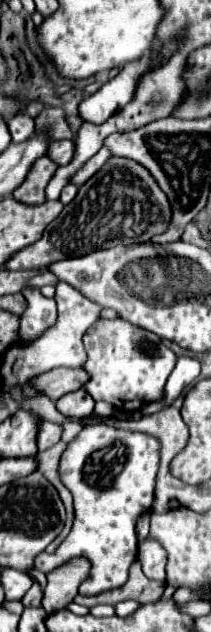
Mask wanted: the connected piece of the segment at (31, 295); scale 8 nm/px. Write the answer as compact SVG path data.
M23 289L23 295L29 303L29 311L21 315L19 341L23 345L33 343L35 337L43 335L47 327L53 327L57 319L57 305L54 299L43 297L39 289Z

